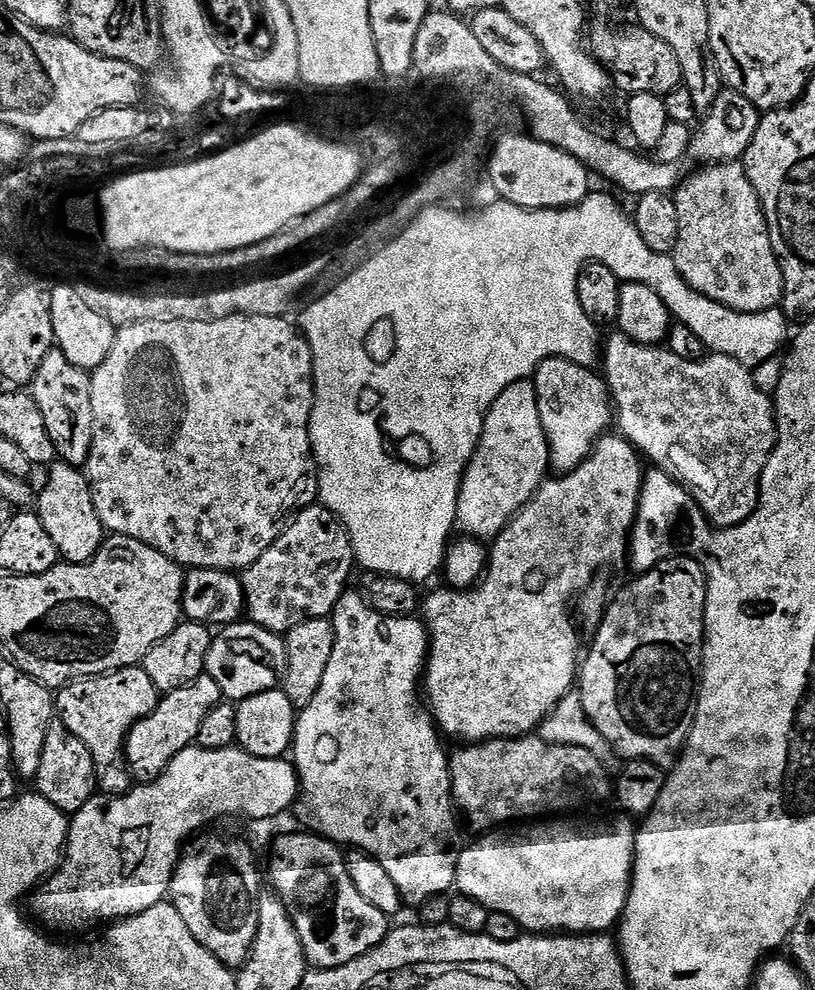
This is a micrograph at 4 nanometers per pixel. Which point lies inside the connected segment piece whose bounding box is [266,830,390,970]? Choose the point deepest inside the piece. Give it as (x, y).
(335, 924)

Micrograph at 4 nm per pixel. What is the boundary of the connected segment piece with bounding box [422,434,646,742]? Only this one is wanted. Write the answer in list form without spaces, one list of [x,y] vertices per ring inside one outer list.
[[[605,434],[596,441],[594,447],[589,451],[588,457],[586,457],[582,463],[578,465],[573,472],[566,472],[563,474],[553,475],[551,478],[545,479],[544,483],[541,484],[540,489],[535,492],[532,496],[532,500],[527,504],[526,507],[519,512],[517,516],[513,516],[512,521],[508,523],[507,526],[502,529],[496,539],[491,541],[490,551],[488,554],[488,568],[484,571],[484,579],[480,581],[479,584],[474,588],[467,590],[453,590],[447,586],[441,586],[437,592],[432,592],[429,596],[425,595],[422,600],[422,620],[428,629],[428,663],[422,673],[422,688],[426,693],[426,704],[432,713],[432,719],[436,722],[436,727],[445,737],[453,736],[454,739],[460,740],[456,742],[479,742],[482,740],[507,740],[509,738],[515,738],[517,736],[527,736],[529,734],[535,733],[539,729],[540,725],[543,724],[544,720],[547,719],[550,712],[554,711],[558,706],[559,702],[565,695],[573,691],[574,685],[578,680],[578,657],[581,655],[580,652],[580,640],[576,637],[576,628],[572,625],[572,616],[574,620],[574,612],[572,612],[568,607],[573,607],[574,601],[581,594],[584,593],[587,588],[592,587],[594,581],[597,579],[596,576],[600,571],[603,570],[607,564],[612,564],[615,560],[625,559],[626,553],[630,548],[630,533],[632,531],[632,523],[636,520],[636,511],[640,505],[640,487],[644,484],[644,473],[646,471],[645,465],[640,465],[640,460],[642,461],[641,453],[638,451],[631,442],[629,442],[623,435],[615,434]]]

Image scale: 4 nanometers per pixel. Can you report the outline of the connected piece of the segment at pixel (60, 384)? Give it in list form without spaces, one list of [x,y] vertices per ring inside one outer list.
[[[58,350],[46,354],[30,383],[30,394],[42,410],[42,419],[50,430],[50,442],[54,442],[56,455],[63,463],[83,469],[88,463],[94,434],[94,410],[90,406],[91,375],[85,369],[74,366]]]

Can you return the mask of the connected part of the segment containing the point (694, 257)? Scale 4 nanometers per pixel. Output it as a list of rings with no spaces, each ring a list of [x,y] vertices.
[[[743,163],[710,164],[695,171],[693,176],[685,175],[674,192],[680,223],[674,259],[682,278],[736,312],[767,312],[777,307],[777,297],[766,296],[766,286],[783,293],[784,271],[768,237],[764,208]]]

